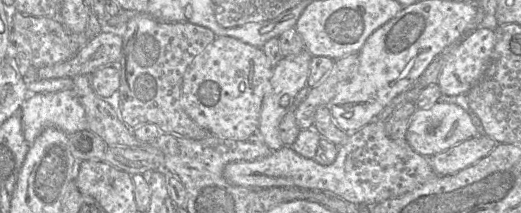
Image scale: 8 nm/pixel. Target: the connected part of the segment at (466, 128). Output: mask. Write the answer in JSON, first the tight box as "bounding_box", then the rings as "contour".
{"bounding_box":[405,102,481,158],"contour":[[[436,102],[428,108],[415,111],[408,125],[405,140],[415,152],[430,158],[481,133],[463,108],[456,104]]]}

